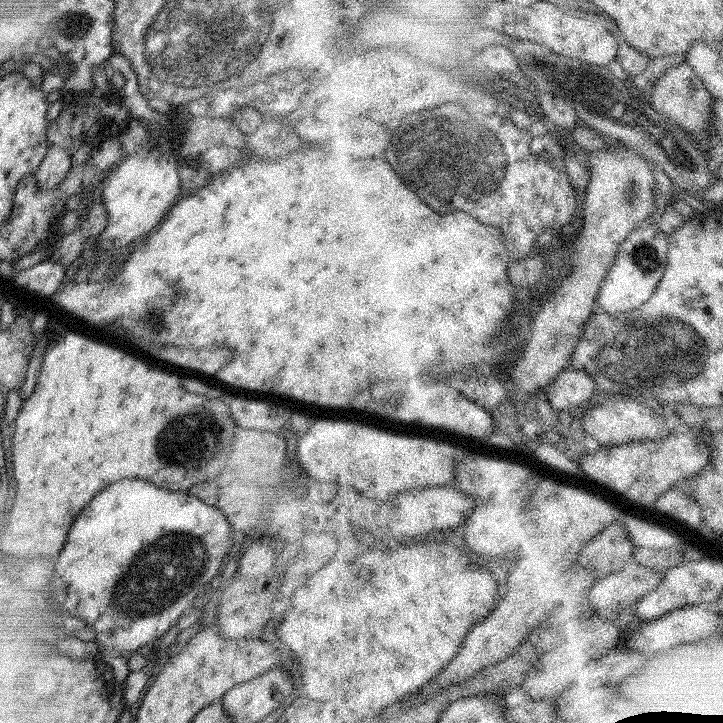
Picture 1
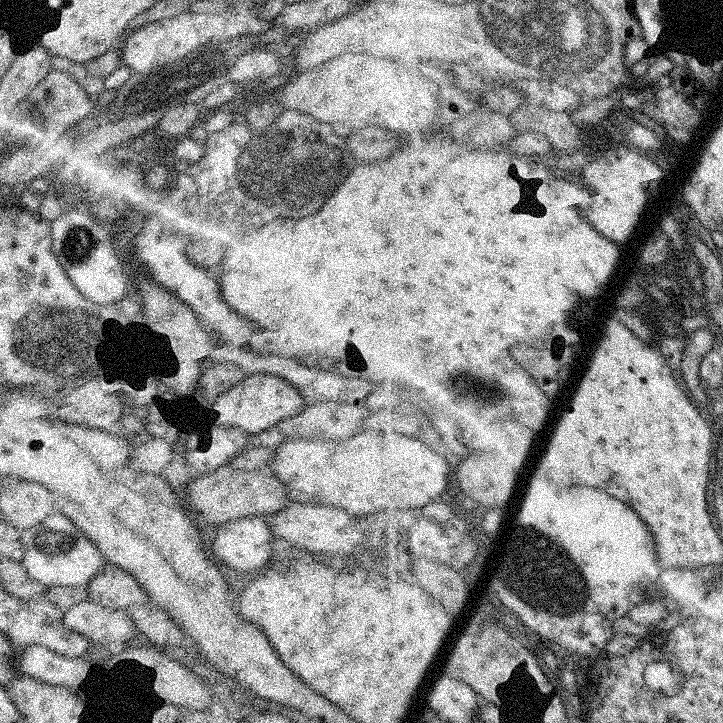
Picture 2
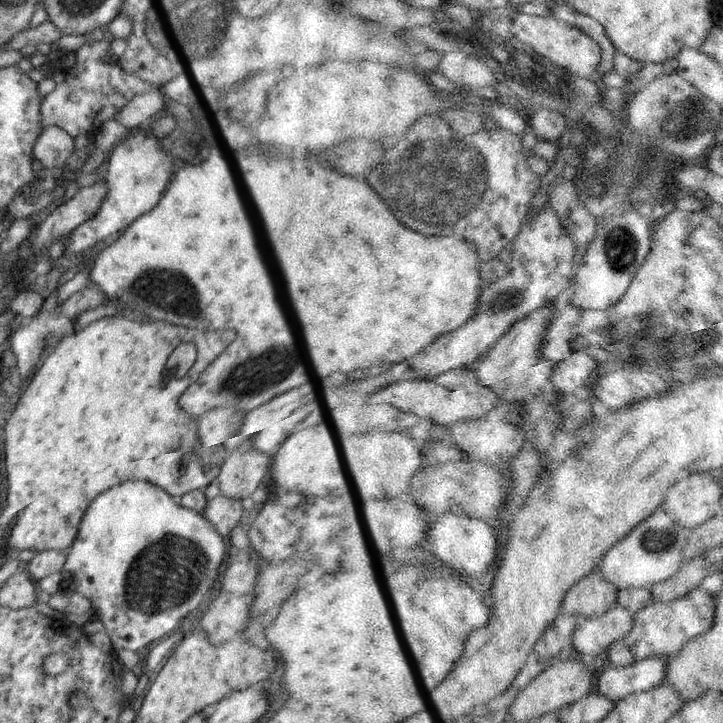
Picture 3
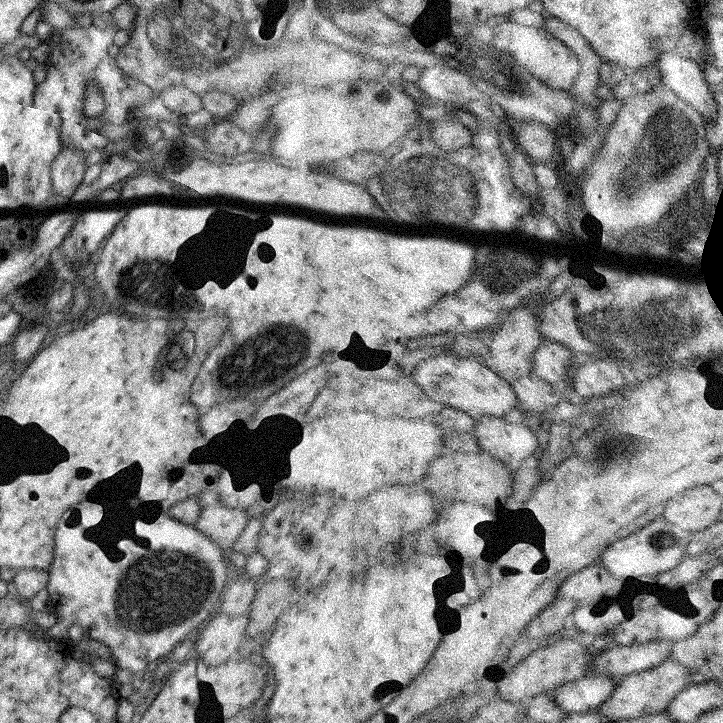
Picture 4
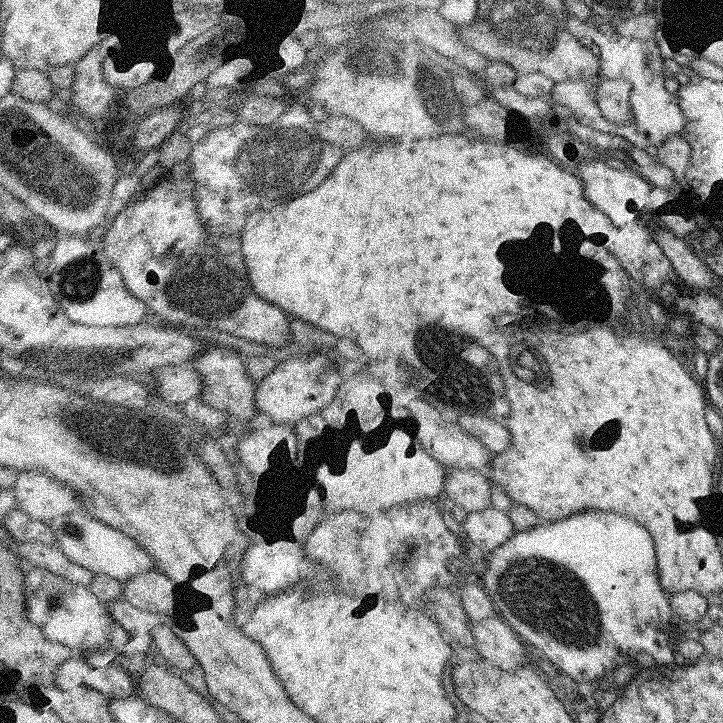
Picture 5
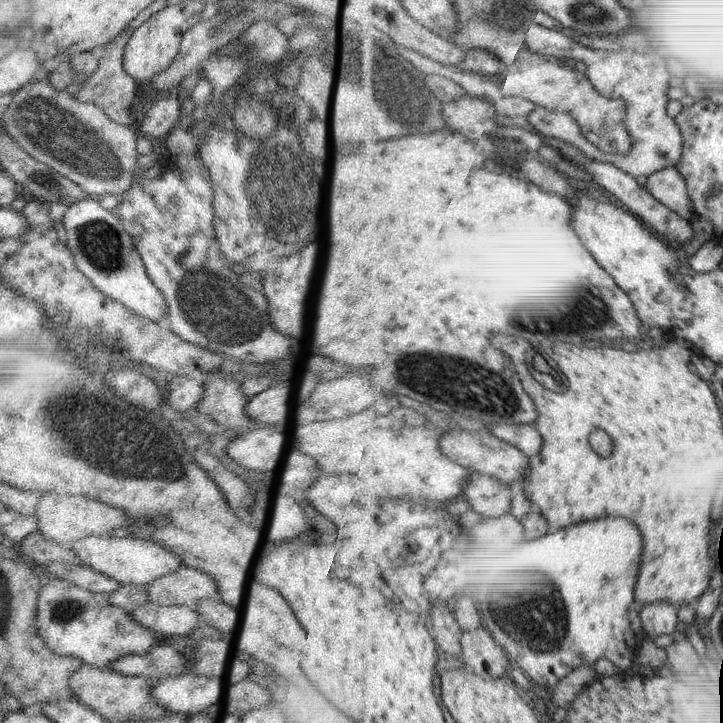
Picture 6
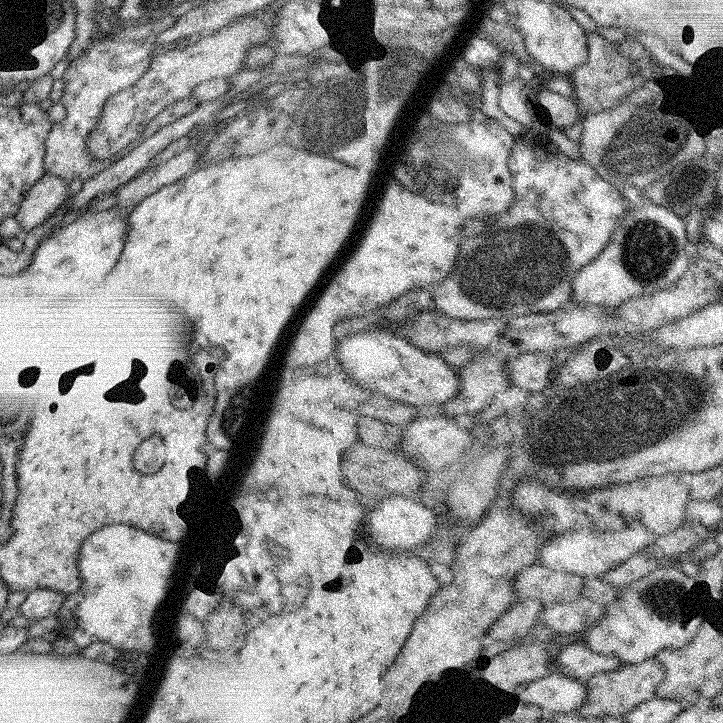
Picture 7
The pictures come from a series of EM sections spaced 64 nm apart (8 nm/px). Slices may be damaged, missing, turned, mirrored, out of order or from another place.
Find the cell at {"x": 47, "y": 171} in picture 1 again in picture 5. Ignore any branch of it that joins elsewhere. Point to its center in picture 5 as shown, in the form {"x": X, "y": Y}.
{"x": 674, "y": 154}

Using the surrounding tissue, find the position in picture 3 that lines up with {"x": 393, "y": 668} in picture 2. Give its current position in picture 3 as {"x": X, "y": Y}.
{"x": 370, "y": 659}

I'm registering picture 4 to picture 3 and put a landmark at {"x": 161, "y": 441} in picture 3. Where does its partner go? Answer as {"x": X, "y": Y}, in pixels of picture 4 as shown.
{"x": 169, "y": 438}

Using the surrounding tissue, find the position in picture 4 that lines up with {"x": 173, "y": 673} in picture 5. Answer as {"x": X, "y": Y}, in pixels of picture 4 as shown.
{"x": 541, "y": 647}

